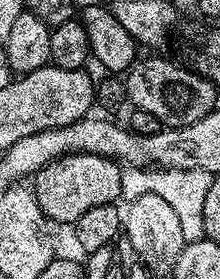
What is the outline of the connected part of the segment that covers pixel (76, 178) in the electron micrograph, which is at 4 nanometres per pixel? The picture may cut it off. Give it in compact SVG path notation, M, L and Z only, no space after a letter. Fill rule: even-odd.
M81 151L78 155L61 155L60 158L53 159L48 165L41 167L37 175L33 176L32 190L47 220L55 224L58 222L73 225L80 217L84 217L84 213L88 213L88 209L96 205L117 204L122 199L122 173L123 168L115 160Z

